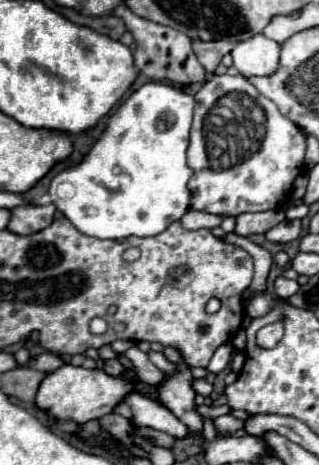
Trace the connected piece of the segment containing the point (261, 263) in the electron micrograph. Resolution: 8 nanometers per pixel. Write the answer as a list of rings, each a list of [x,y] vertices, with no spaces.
[[[227,233],[227,235],[223,237],[223,241],[245,249],[245,251],[253,257],[253,261],[255,261],[255,275],[253,275],[253,283],[249,285],[251,295],[265,291],[265,289],[267,289],[265,281],[267,281],[267,275],[269,275],[269,269],[271,269],[271,263],[273,263],[271,253],[269,253],[267,249],[263,249],[263,247],[259,247],[259,245],[255,245],[255,243],[251,243],[247,237],[237,235],[237,233]]]

